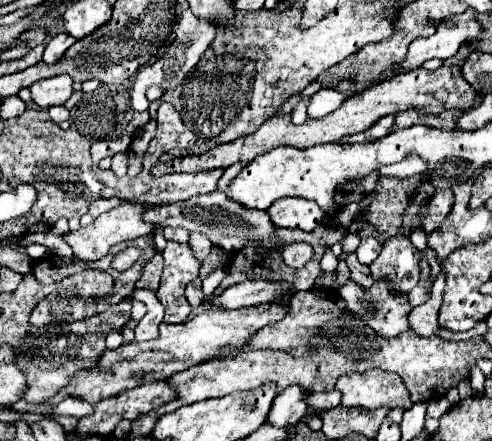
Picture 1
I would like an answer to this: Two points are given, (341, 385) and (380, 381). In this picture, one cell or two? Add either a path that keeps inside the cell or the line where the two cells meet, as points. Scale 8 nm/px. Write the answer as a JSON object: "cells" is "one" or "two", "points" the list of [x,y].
{"cells":"one","points":[[362,389]]}

